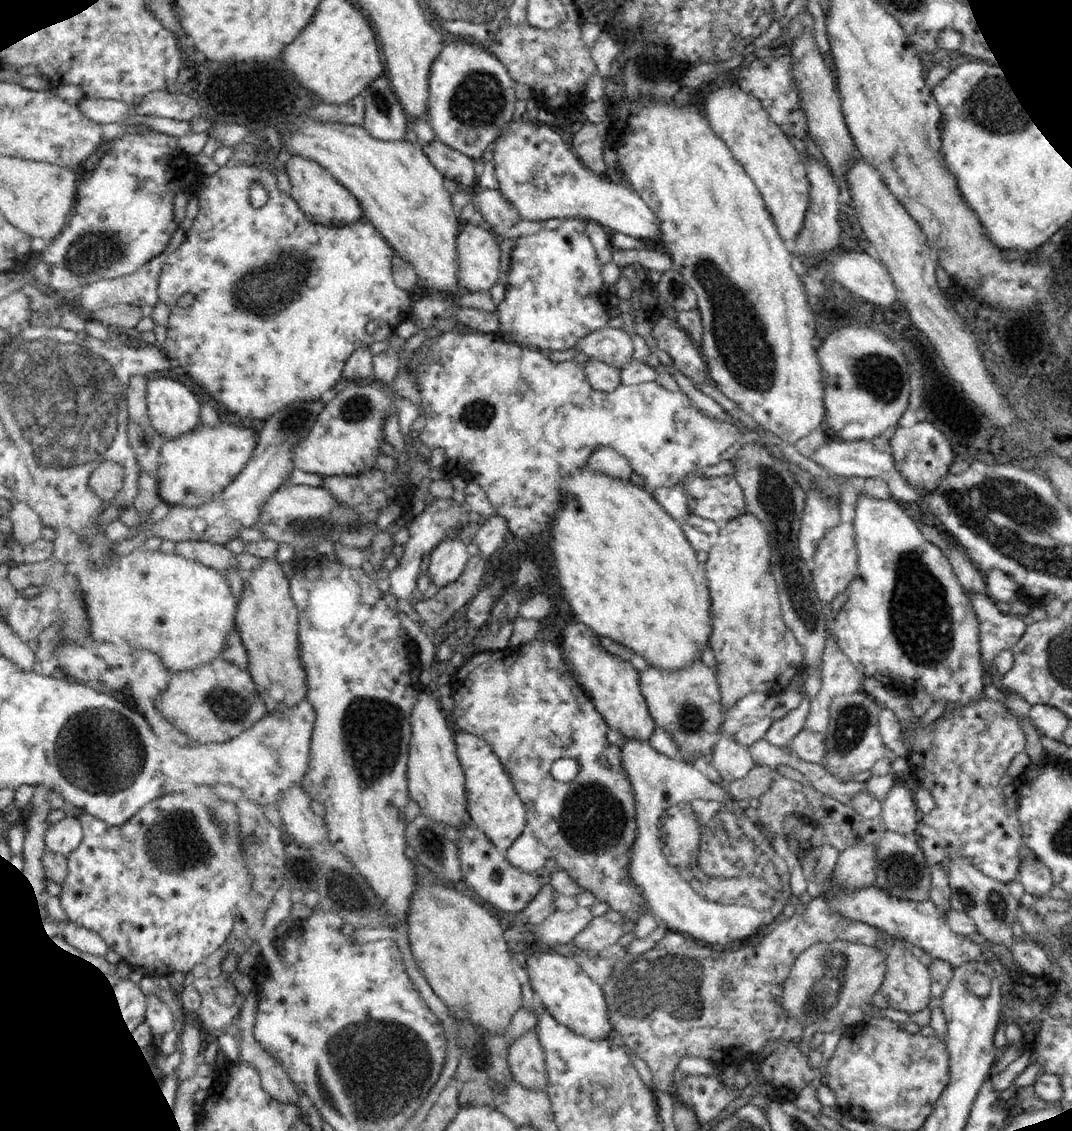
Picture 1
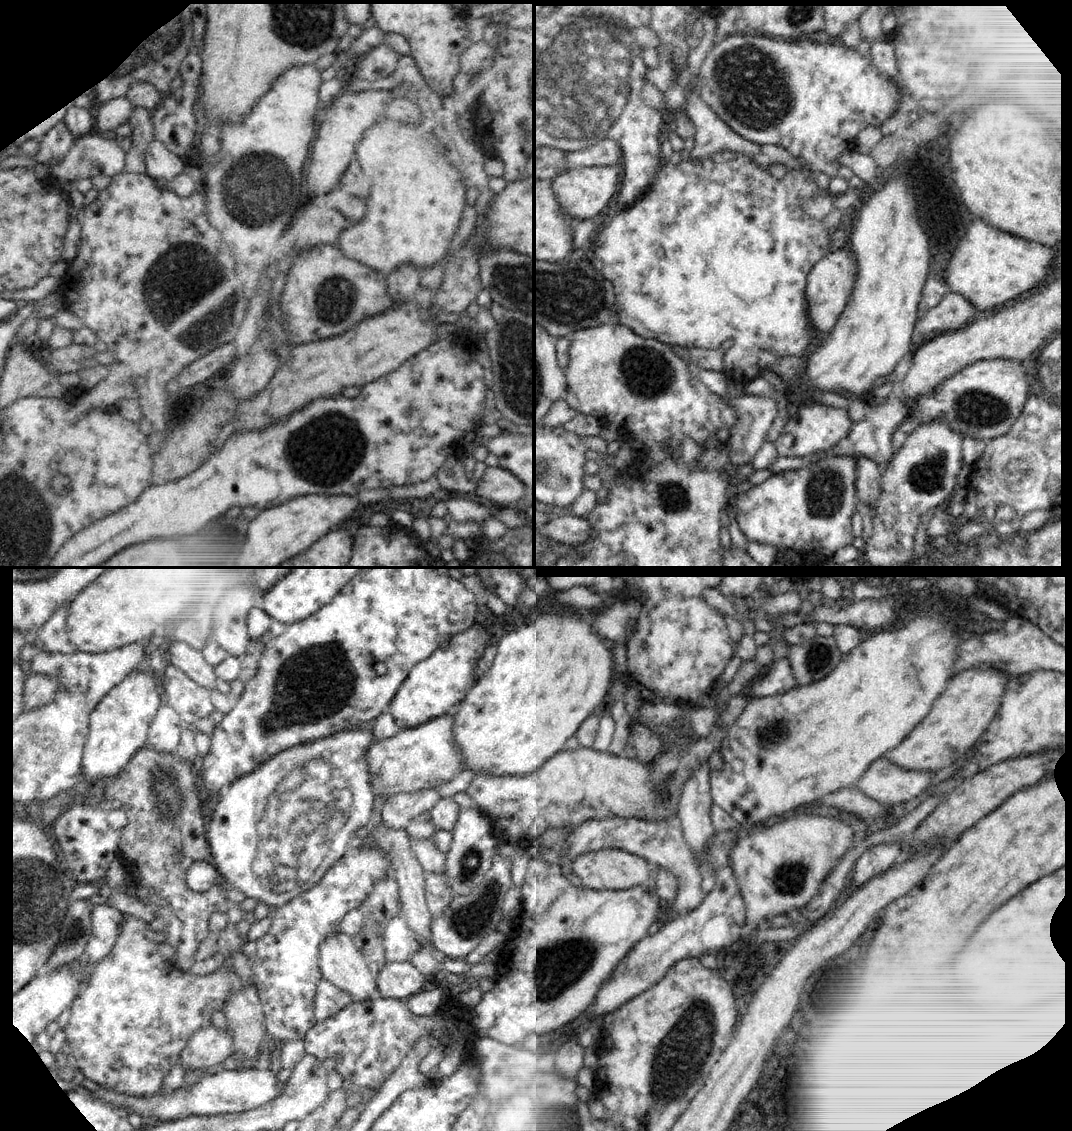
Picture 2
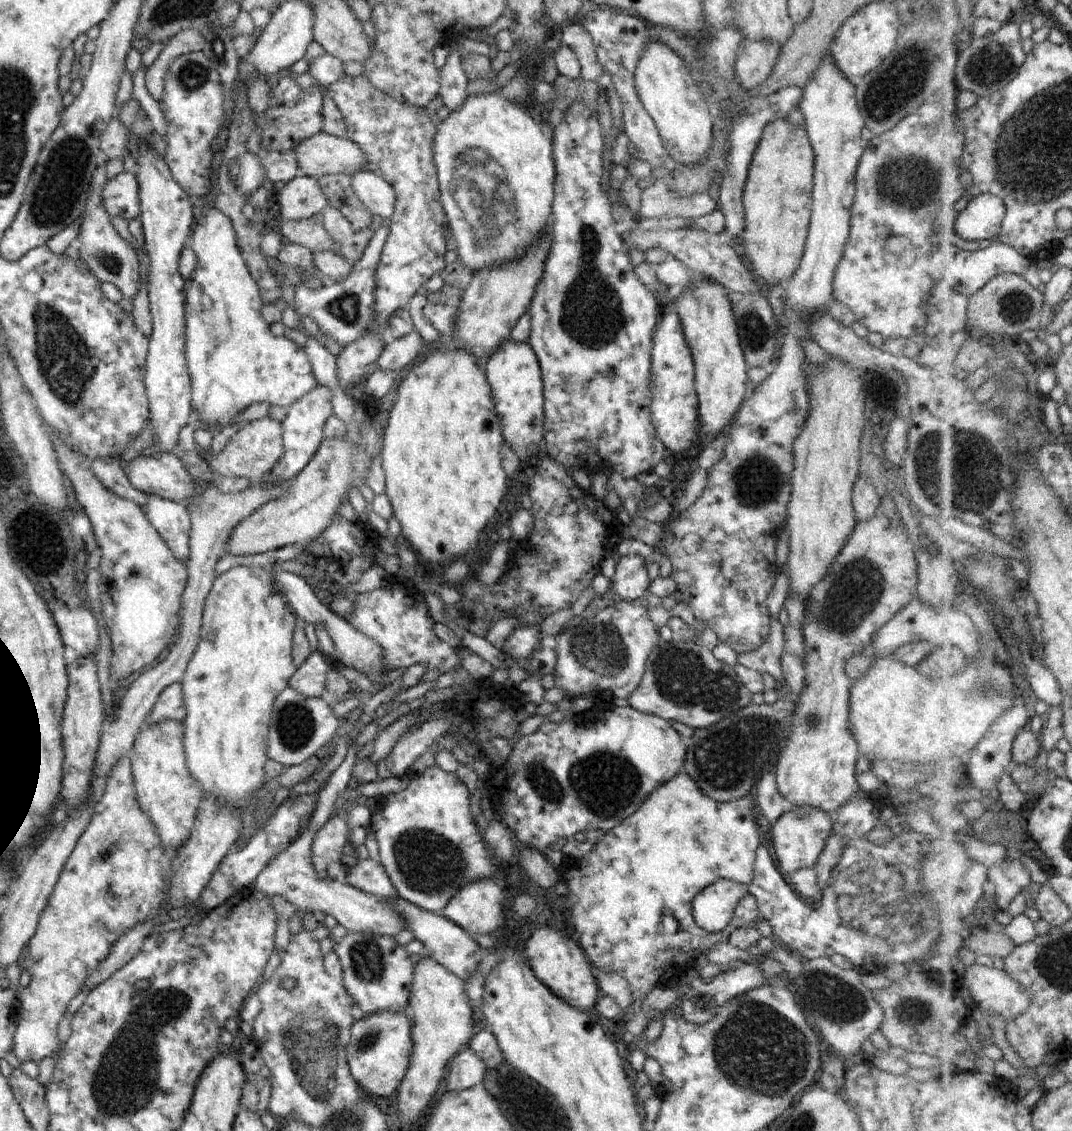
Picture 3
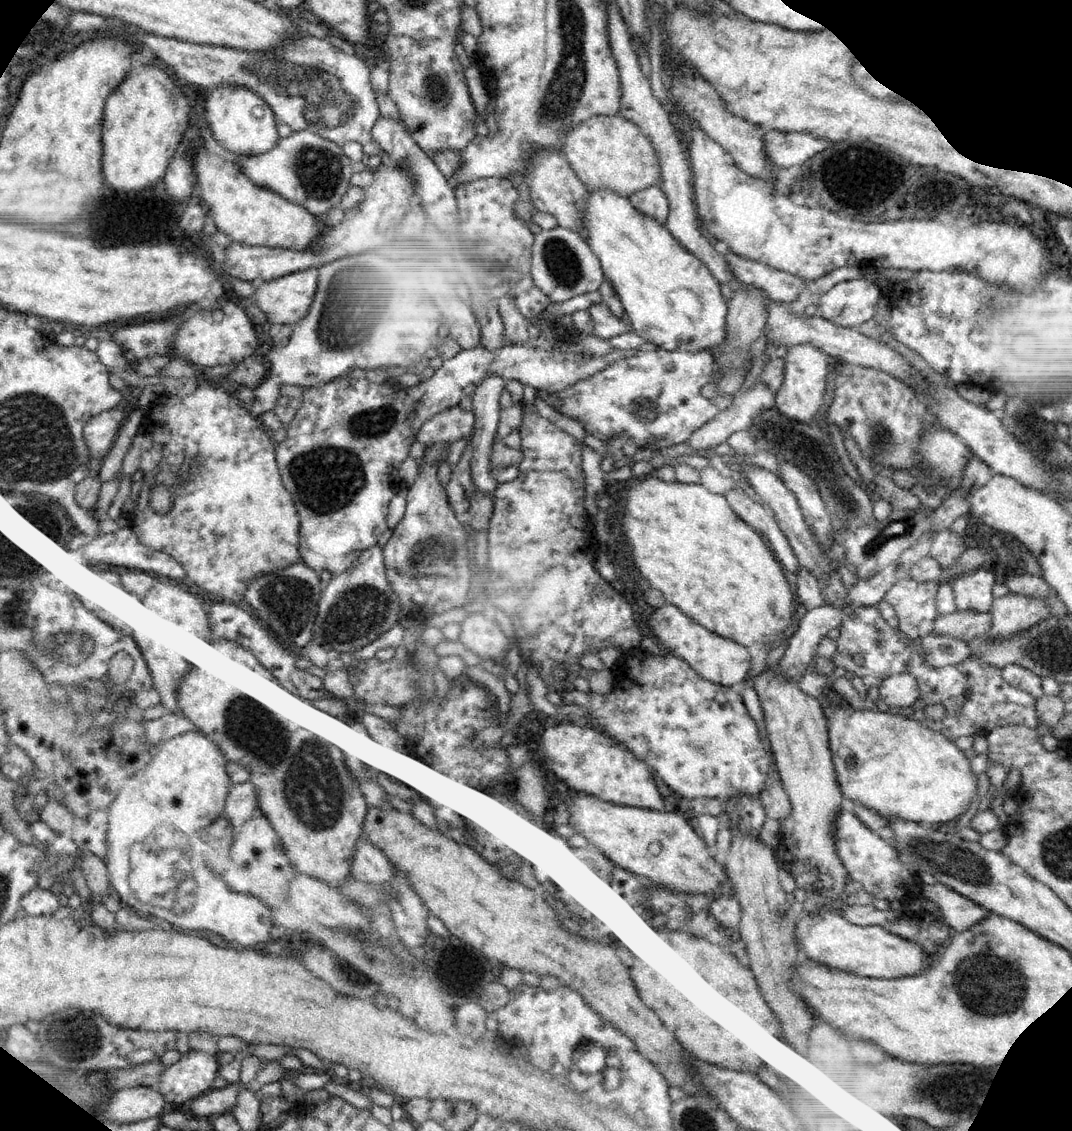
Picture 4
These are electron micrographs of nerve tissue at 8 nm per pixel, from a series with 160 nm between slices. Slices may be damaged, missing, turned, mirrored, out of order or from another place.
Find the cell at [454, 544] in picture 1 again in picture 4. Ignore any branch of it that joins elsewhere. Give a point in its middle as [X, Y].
[484, 638]

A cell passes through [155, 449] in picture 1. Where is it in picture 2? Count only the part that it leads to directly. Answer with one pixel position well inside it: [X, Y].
[604, 152]

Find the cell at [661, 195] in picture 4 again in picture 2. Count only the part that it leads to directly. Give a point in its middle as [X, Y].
[888, 782]

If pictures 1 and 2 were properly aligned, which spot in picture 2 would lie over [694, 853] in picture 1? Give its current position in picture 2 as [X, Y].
[303, 786]

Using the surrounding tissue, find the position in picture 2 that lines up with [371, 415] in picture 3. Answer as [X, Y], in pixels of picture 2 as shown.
[535, 792]

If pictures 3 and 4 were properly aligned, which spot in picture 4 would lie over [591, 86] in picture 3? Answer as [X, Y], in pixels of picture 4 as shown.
[891, 891]

